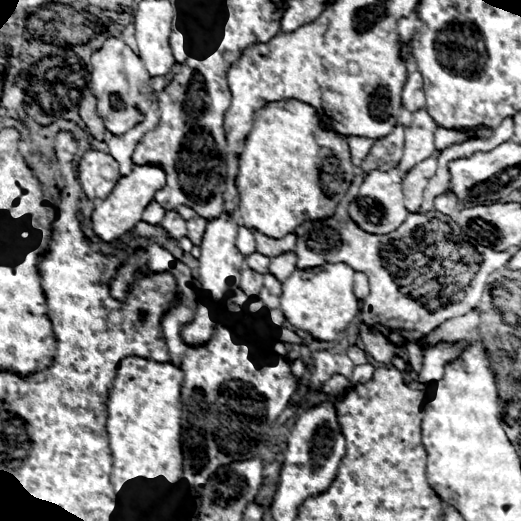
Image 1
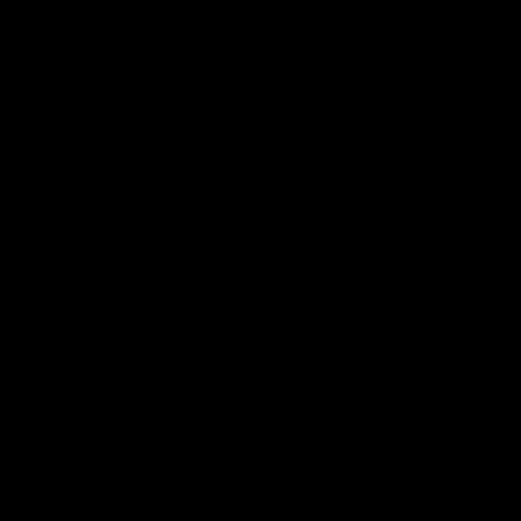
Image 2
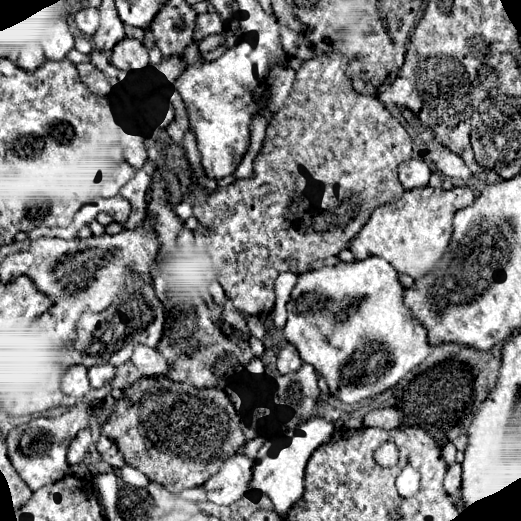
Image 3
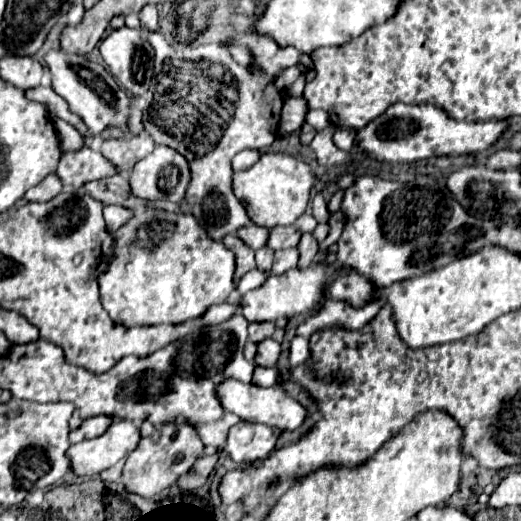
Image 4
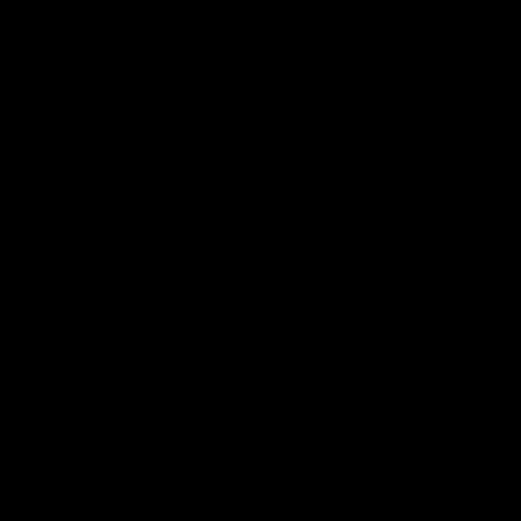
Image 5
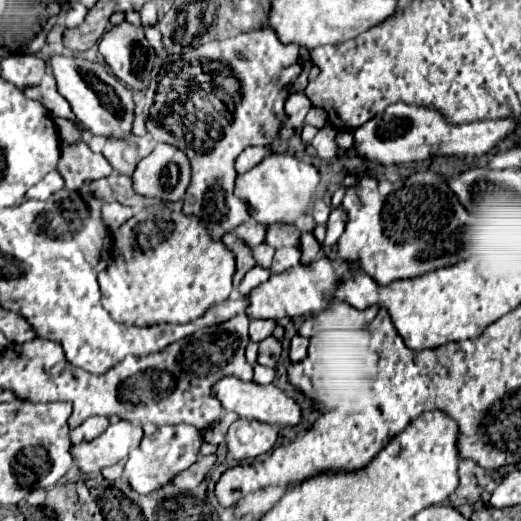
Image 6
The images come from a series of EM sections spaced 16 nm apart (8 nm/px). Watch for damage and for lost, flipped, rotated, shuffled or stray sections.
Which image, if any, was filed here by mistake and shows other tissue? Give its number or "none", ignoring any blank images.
3

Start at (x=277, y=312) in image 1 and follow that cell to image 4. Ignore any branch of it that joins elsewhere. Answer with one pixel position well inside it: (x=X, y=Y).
(x=307, y=223)

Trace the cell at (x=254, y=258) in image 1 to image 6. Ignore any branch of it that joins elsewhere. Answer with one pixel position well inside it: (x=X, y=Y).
(x=264, y=255)

